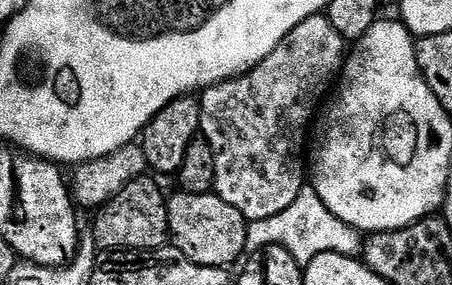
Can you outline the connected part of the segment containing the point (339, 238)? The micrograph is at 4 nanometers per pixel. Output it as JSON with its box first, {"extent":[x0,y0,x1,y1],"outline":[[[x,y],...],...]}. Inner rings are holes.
{"extent":[247,187,362,263],"outline":[[[311,187],[300,190],[298,199],[278,215],[265,221],[253,221],[248,227],[247,248],[259,251],[269,247],[286,250],[297,263],[307,263],[323,253],[341,253],[344,257],[356,257],[362,247],[362,237],[357,230],[351,229],[342,219],[338,219],[318,199]]]}

